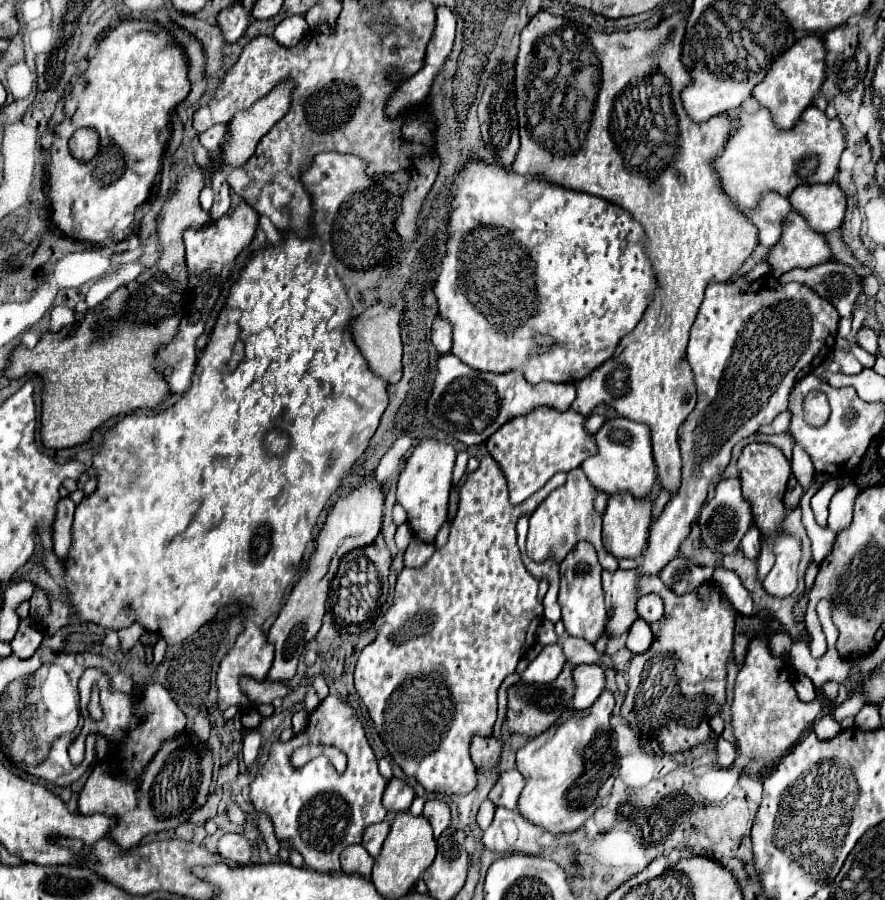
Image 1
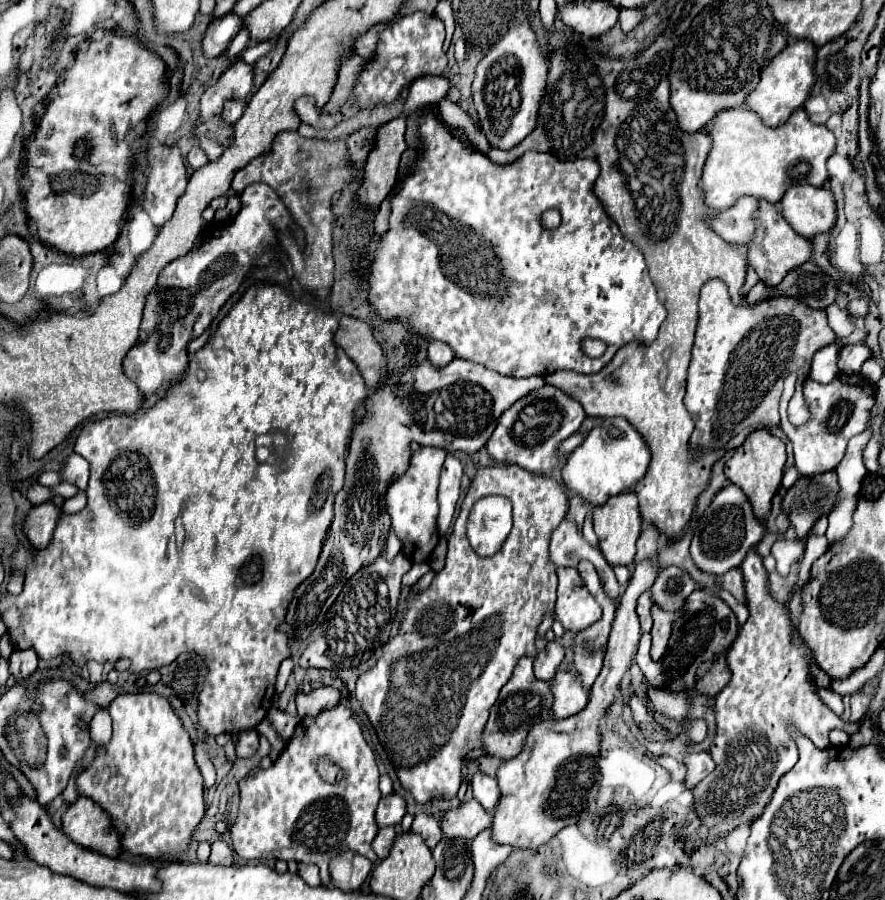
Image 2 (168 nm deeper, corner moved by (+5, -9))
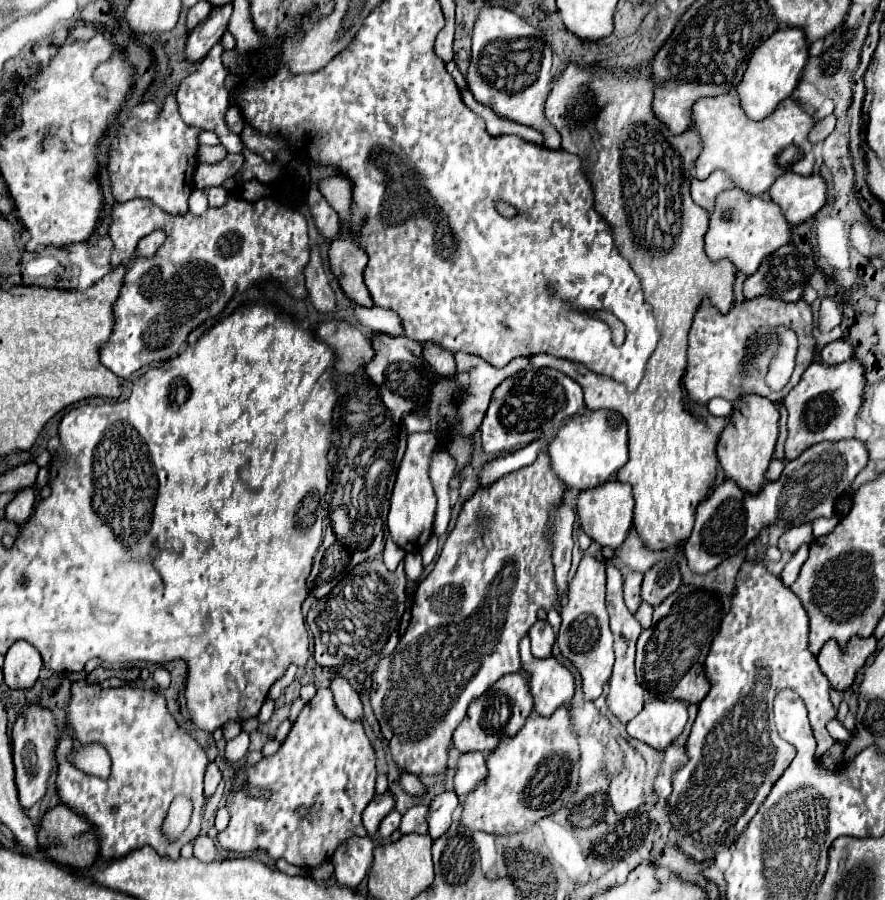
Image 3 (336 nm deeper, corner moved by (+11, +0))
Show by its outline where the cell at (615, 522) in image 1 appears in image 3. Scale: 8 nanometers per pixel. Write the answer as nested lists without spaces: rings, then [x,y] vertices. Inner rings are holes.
[[[608,480],[600,488],[580,492],[576,508],[578,508],[580,520],[582,520],[582,530],[600,546],[608,546],[608,548],[616,550],[626,540],[628,530],[632,526],[632,510],[634,510],[632,488],[618,480]]]

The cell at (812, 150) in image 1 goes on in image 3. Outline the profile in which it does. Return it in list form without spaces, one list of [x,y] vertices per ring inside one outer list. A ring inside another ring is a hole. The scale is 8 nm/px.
[[[736,90],[714,98],[700,98],[692,108],[692,124],[702,136],[702,152],[696,160],[698,180],[706,180],[714,170],[724,170],[738,188],[760,196],[786,172],[800,176],[812,176],[814,172],[814,144],[808,140],[808,134],[818,122],[794,98],[782,100],[772,116],[760,122],[744,114]]]

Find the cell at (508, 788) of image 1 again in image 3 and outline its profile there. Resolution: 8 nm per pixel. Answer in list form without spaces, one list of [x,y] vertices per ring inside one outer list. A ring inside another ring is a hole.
[[[468,752],[458,760],[458,772],[454,776],[456,794],[460,800],[468,796],[468,792],[476,790],[476,786],[482,784],[482,780],[488,776],[486,758],[482,752]]]

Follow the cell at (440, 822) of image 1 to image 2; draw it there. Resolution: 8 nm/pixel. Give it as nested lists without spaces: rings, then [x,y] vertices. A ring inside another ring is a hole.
[[[418,813],[418,815],[414,815],[412,833],[418,833],[430,849],[434,849],[434,847],[438,845],[438,841],[442,839],[440,821],[438,821],[436,817],[432,817],[432,815],[426,815],[426,813]]]

